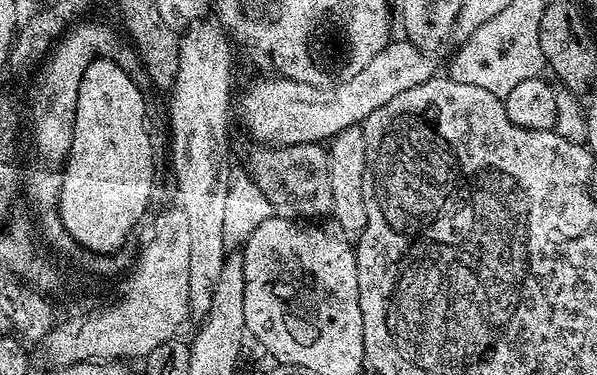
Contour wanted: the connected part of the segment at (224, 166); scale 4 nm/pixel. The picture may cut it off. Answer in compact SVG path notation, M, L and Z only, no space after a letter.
M197 22L192 25L193 28L190 30L189 33L182 35L180 37L181 42L181 53L179 54L179 70L177 71L177 77L175 78L175 82L173 83L173 87L171 89L171 95L173 97L169 100L169 128L171 131L173 131L173 176L175 179L177 179L177 196L179 199L179 206L183 210L183 214L187 214L187 226L191 229L191 270L189 271L189 310L190 313L194 317L197 316L197 318L204 318L206 315L208 315L209 311L211 310L211 300L213 298L213 295L215 294L215 282L219 282L219 274L223 274L223 262L225 261L225 257L227 255L227 249L225 246L225 227L223 226L223 217L227 215L227 190L229 189L229 182L231 179L231 171L229 172L229 103L234 103L235 100L235 94L233 98L233 52L231 49L229 49L229 44L231 45L230 37L227 35L224 27L220 23L214 22L214 24L205 24L206 22Z

